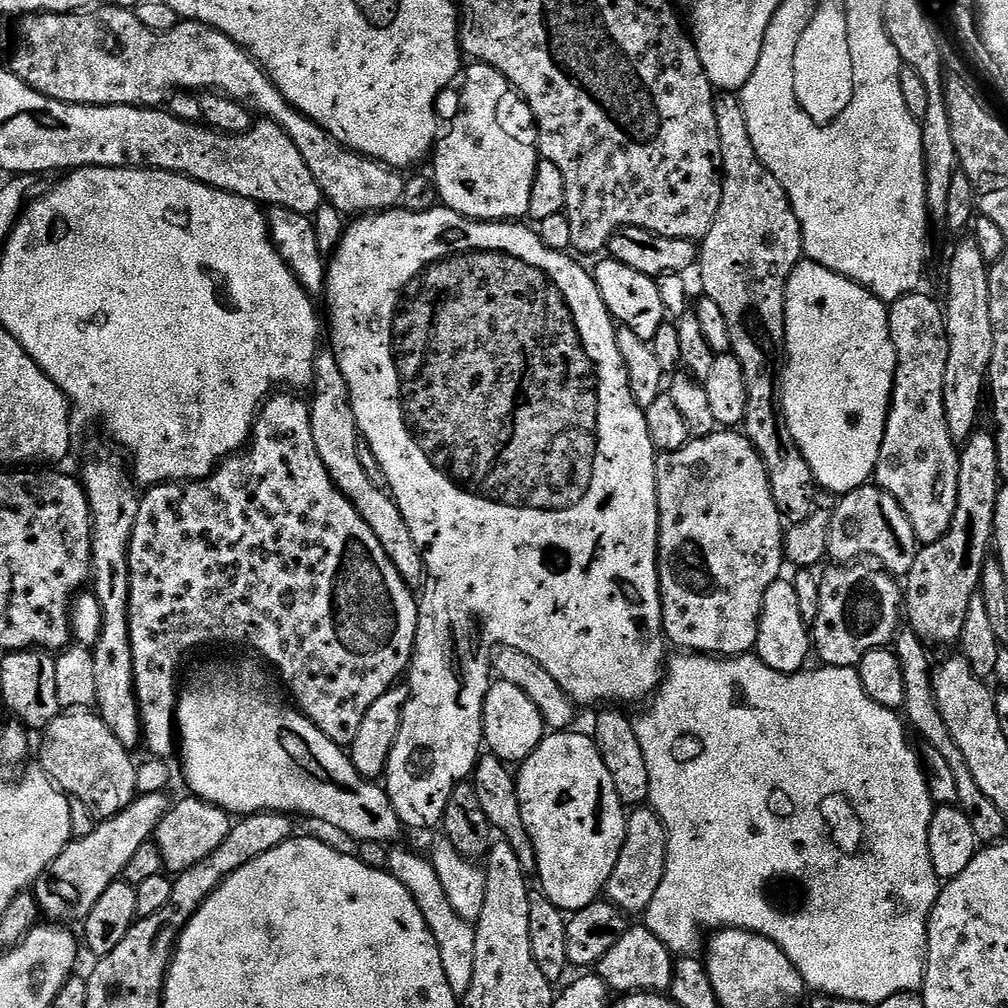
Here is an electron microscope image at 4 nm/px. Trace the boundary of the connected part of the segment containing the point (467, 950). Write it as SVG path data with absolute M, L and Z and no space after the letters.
M396 846L388 856L387 871L392 873L402 886L414 898L418 910L422 910L422 918L426 918L426 926L430 926L430 934L434 934L434 942L438 946L438 954L442 954L442 970L446 970L446 982L450 982L450 990L458 998L467 997L470 984L474 982L474 948L476 946L476 929L473 921L463 920L450 904L445 887L438 878L438 870L434 870L431 859L427 855L419 856L408 848Z

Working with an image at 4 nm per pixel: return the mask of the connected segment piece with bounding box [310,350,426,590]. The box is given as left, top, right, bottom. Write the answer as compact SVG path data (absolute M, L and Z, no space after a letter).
M331 350L317 351L316 375L310 388L311 391L316 391L316 397L311 397L310 400L314 446L318 446L318 454L322 454L322 462L326 462L326 470L330 474L330 478L340 487L340 492L345 498L356 507L358 514L362 514L362 520L366 522L366 526L370 526L370 530L374 530L374 538L378 538L378 542L382 542L382 550L386 550L386 558L390 558L390 562L394 562L394 570L398 570L398 574L404 579L406 586L413 590L423 589L426 584L423 551L414 542L414 534L410 534L410 526L406 526L406 518L402 518L402 510L398 510L395 500L379 483L376 485L372 481L372 476L368 473L363 458L360 457L362 437L360 429L356 426L352 396L348 392L346 378L342 378L342 366L338 366L338 358Z

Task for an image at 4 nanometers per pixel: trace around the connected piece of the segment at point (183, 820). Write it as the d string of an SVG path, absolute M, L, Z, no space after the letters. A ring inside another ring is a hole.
M187 799L180 800L177 804L175 801L169 807L154 833L154 842L162 854L165 869L172 874L190 870L198 866L198 862L210 858L210 854L214 854L214 850L218 850L218 846L226 842L234 823L233 817L223 808L208 804L204 800Z

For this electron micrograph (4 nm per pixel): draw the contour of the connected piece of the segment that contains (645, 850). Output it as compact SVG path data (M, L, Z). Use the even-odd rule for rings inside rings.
M651 806L631 809L626 816L626 834L622 854L618 858L618 866L608 879L607 899L629 914L642 914L654 902L654 894L658 894L658 886L662 886L662 878L666 874L668 861L668 831L662 818Z

